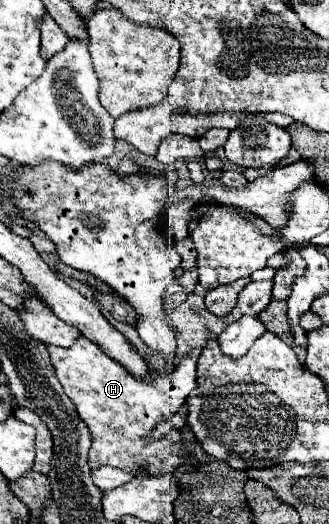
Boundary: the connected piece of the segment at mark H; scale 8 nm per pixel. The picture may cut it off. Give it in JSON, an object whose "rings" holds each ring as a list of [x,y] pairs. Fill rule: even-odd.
{"rings":[[[78,338],[70,348],[48,346],[48,354],[56,378],[92,434],[88,454],[91,469],[108,465],[132,472],[134,476],[158,476],[180,466],[178,458],[182,454],[182,444],[178,432],[170,432],[158,442],[146,442],[146,436],[158,422],[164,422],[178,412],[188,394],[196,388],[196,362],[200,358],[200,348],[192,348],[182,356],[170,376],[158,374],[158,378],[136,378],[128,374],[128,370],[118,366],[114,358],[88,338]]]}

